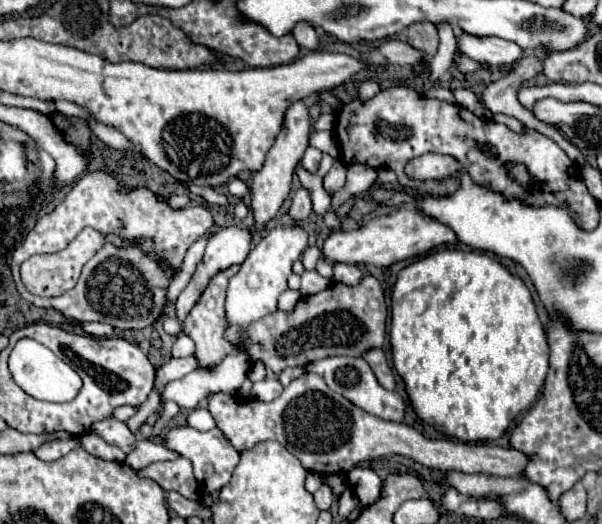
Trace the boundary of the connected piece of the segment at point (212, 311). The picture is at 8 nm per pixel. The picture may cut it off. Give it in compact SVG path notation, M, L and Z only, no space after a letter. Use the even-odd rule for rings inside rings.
M231 266L227 270L221 270L217 272L209 284L205 286L203 294L199 296L199 300L195 302L195 306L189 310L187 318L183 320L181 324L181 330L197 344L197 350L195 350L195 358L199 360L201 366L215 366L223 360L223 356L235 352L235 348L223 338L223 330L227 326L225 322L225 308L223 308L223 302L225 302L225 290L227 290L227 282L231 280L233 272L237 272L239 266Z

